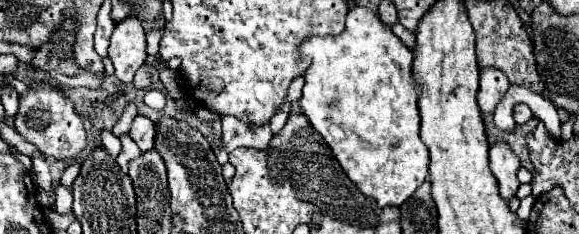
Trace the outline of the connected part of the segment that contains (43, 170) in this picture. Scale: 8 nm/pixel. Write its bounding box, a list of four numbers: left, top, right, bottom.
[31,153,52,191]

